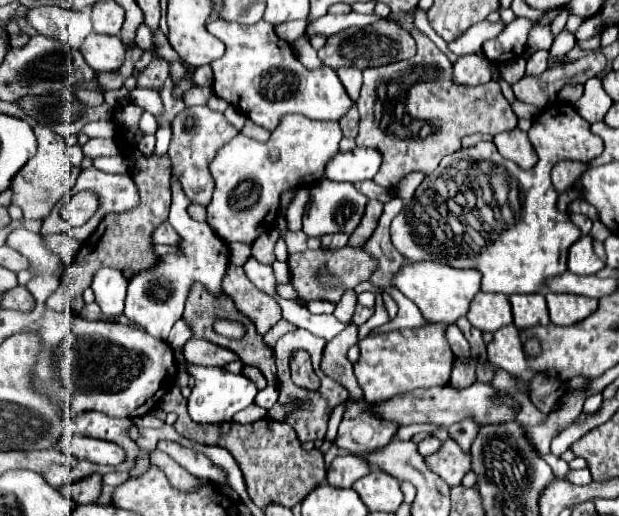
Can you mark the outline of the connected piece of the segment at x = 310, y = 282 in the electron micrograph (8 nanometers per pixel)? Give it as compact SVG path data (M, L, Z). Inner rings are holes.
M343 247L341 251L303 251L289 255L289 267L291 267L291 277L293 277L293 287L301 295L301 299L327 299L333 303L339 303L343 291L357 287L361 281L367 281L373 271L377 269L377 261L365 253L363 249L351 249Z

